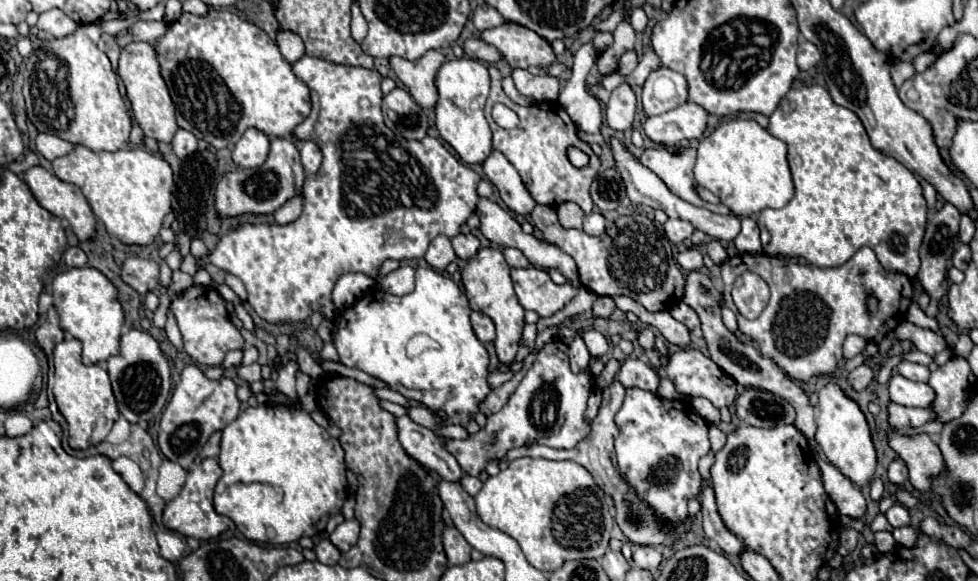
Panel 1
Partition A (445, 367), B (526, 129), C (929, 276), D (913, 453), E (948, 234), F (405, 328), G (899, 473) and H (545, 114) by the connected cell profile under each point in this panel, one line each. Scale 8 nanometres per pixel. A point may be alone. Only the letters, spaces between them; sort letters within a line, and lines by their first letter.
A F
B H
C E
D
G

